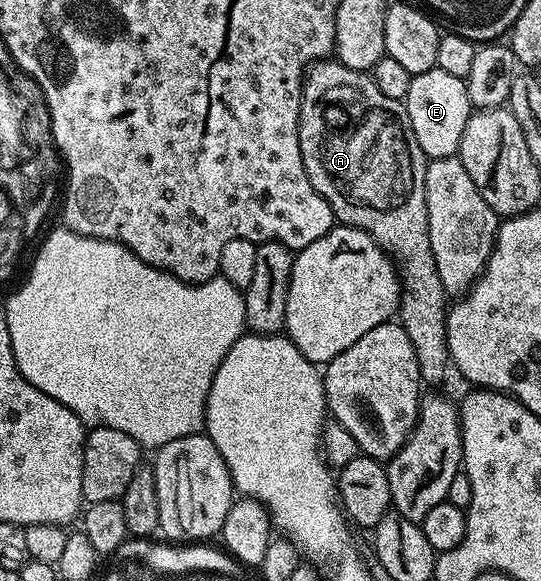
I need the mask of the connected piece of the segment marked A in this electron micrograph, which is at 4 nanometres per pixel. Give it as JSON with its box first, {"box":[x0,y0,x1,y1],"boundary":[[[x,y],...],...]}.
{"box":[299,60,451,388],"boundary":[[[320,60],[307,67],[303,79],[303,99],[299,105],[299,151],[305,164],[305,172],[317,188],[317,192],[331,205],[336,223],[352,226],[369,236],[391,255],[401,283],[398,321],[405,328],[409,340],[413,340],[413,352],[417,352],[419,377],[431,388],[447,374],[451,353],[447,347],[447,312],[449,296],[437,276],[437,264],[431,255],[429,244],[429,216],[427,215],[427,189],[425,172],[429,161],[413,136],[413,124],[409,124],[409,112],[400,99],[385,96],[377,88],[370,73],[345,68],[338,60]]]}

